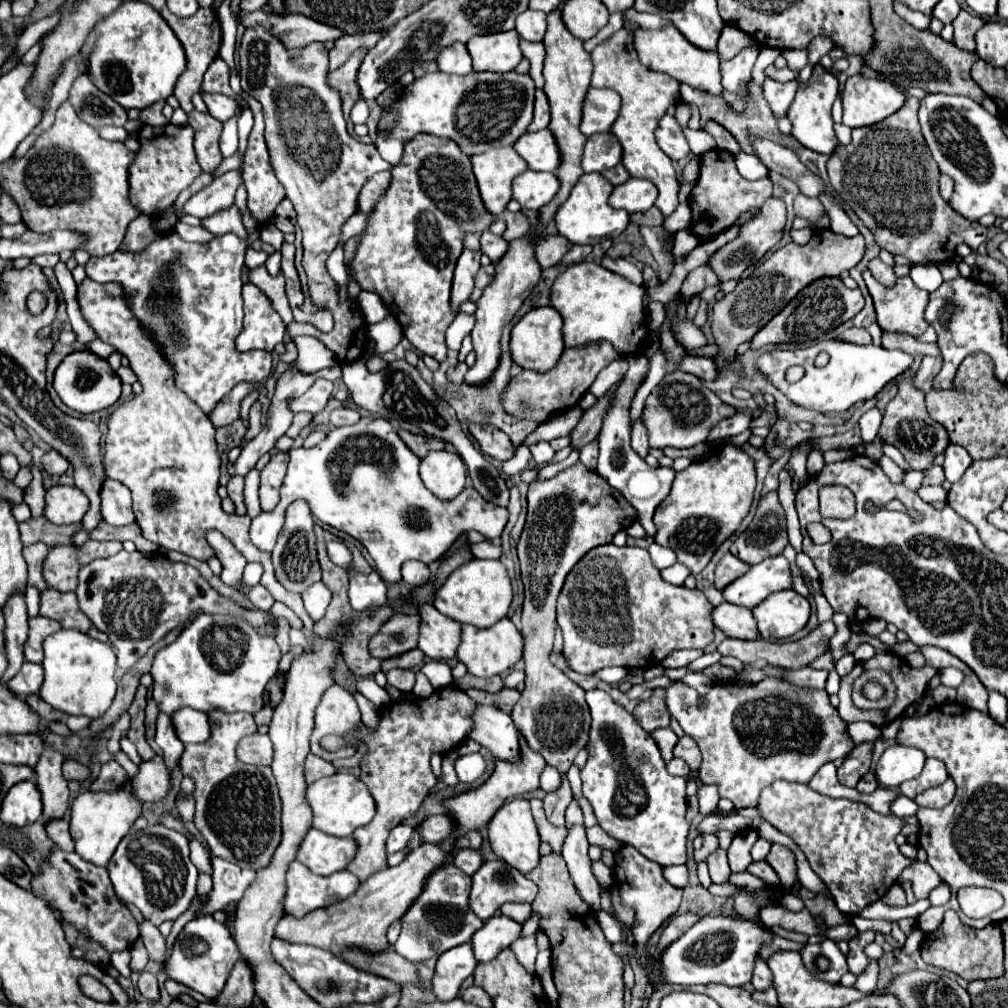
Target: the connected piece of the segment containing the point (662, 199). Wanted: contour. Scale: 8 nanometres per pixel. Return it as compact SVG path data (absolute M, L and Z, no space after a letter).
M620 30L616 32L612 38L608 38L606 42L602 42L600 46L596 46L592 50L592 64L594 64L594 72L592 72L592 86L594 88L612 88L620 94L622 98L622 108L620 108L620 116L616 118L616 122L612 124L612 130L616 134L616 138L620 140L620 146L622 146L622 164L624 168L628 170L628 174L632 178L644 178L644 180L650 180L656 188L658 188L658 198L656 198L656 206L662 210L664 216L670 216L676 206L678 206L678 178L674 174L674 168L672 168L672 160L658 148L656 144L656 138L654 138L654 128L658 124L658 120L666 114L666 108L674 102L674 94L678 92L678 82L674 78L670 78L668 74L664 72L654 72L646 66L640 64L638 60L638 54L632 46L632 34L628 30Z

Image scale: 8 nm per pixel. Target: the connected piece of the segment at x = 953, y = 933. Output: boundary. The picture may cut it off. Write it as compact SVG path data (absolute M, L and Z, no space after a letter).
M948 910L944 914L942 924L934 934L928 934L920 946L920 954L926 964L932 964L936 968L948 970L958 974L960 978L972 982L972 980L990 980L1004 976L1004 950L1002 950L1002 930L998 924L988 924L982 930L968 928L960 922L958 914L954 910Z

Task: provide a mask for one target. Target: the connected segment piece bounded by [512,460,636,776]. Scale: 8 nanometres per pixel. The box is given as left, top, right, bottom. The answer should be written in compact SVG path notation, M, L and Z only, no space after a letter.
M580 460L550 480L530 482L528 520L518 542L524 584L522 634L526 636L526 682L520 700L512 710L512 720L528 746L540 752L546 764L554 766L562 776L566 776L572 760L588 742L590 710L584 700L584 690L550 662L556 626L556 596L574 564L588 550L610 544L612 536L620 528L628 528L634 518L636 510L622 498L622 494L618 494L618 490L614 490L602 476L588 470Z

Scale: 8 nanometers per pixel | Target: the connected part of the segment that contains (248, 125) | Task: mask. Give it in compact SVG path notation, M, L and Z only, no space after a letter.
M244 108L242 110L242 116L238 118L238 136L240 136L240 144L238 144L238 154L244 154L244 150L246 150L246 138L248 138L248 134L250 134L250 130L252 130L252 112L250 112L250 108Z

